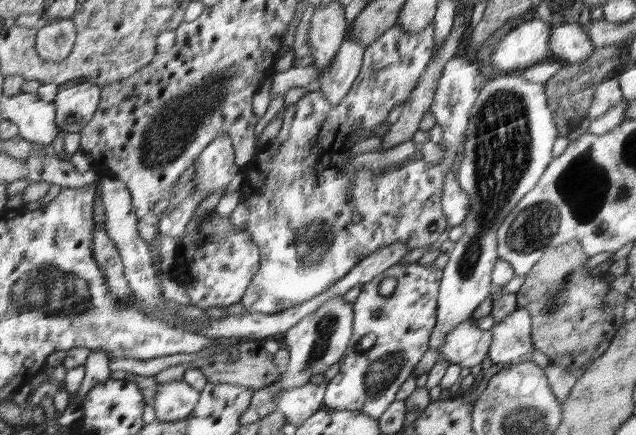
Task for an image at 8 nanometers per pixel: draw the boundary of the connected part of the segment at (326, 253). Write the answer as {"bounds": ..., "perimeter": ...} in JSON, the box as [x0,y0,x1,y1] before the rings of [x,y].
{"bounds":[239,23,457,314],"perimeter":[[[433,23],[415,34],[394,26],[364,49],[358,77],[339,104],[331,106],[319,89],[312,87],[305,98],[285,109],[281,129],[270,145],[275,153],[267,156],[271,169],[261,187],[263,191],[247,193],[247,190],[239,190],[240,203],[251,208],[244,228],[262,249],[262,270],[258,271],[241,299],[247,312],[272,314],[309,301],[329,290],[362,259],[382,247],[405,243],[409,252],[419,248],[429,251],[429,245],[439,239],[447,225],[442,211],[442,189],[447,172],[457,164],[456,154],[447,153],[441,163],[433,165],[433,175],[427,177],[393,177],[393,181],[381,181],[379,177],[361,177],[371,173],[368,169],[356,171],[349,177],[339,171],[351,159],[347,158],[355,144],[349,141],[351,131],[369,131],[381,125],[397,103],[403,105],[401,101],[410,98],[409,93],[416,89],[417,81],[432,60],[433,37]]]}

